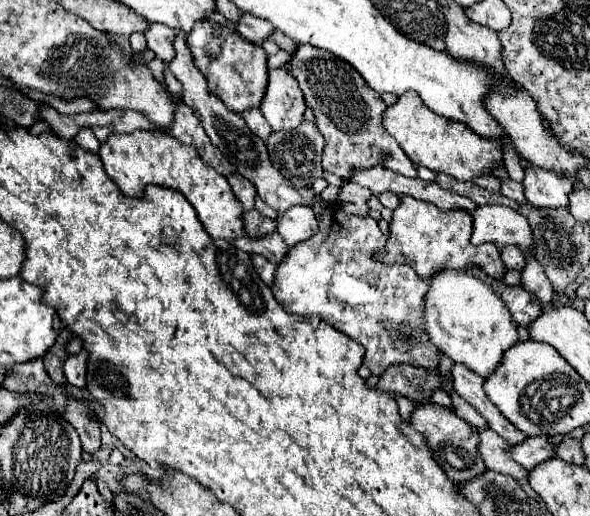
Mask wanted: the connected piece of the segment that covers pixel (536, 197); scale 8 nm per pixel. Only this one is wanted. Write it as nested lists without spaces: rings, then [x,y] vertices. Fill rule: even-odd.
[[[527,163],[523,189],[525,199],[535,207],[567,207],[569,193],[573,191],[573,181],[549,169],[541,169],[533,163]]]

